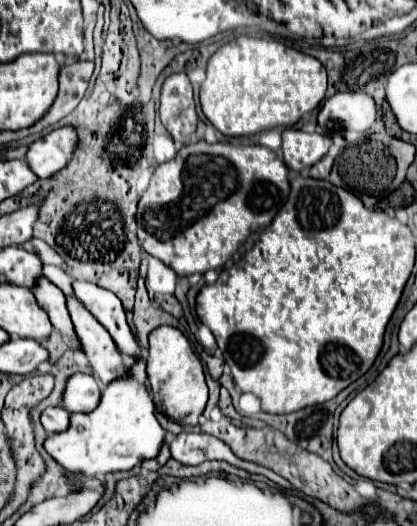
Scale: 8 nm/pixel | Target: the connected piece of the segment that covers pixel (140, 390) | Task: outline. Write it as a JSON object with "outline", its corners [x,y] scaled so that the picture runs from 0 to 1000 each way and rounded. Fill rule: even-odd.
{"outline":[[[329,681],[314,688],[319,692],[309,696],[300,719],[271,722],[242,745],[242,764],[233,768],[233,779],[213,787],[170,787],[165,814],[156,821],[137,821],[108,833],[108,859],[156,894],[194,897],[218,909],[242,909],[261,897],[314,894],[343,875],[376,867],[396,833],[396,817],[372,795],[367,753],[353,738],[348,684]]]}

